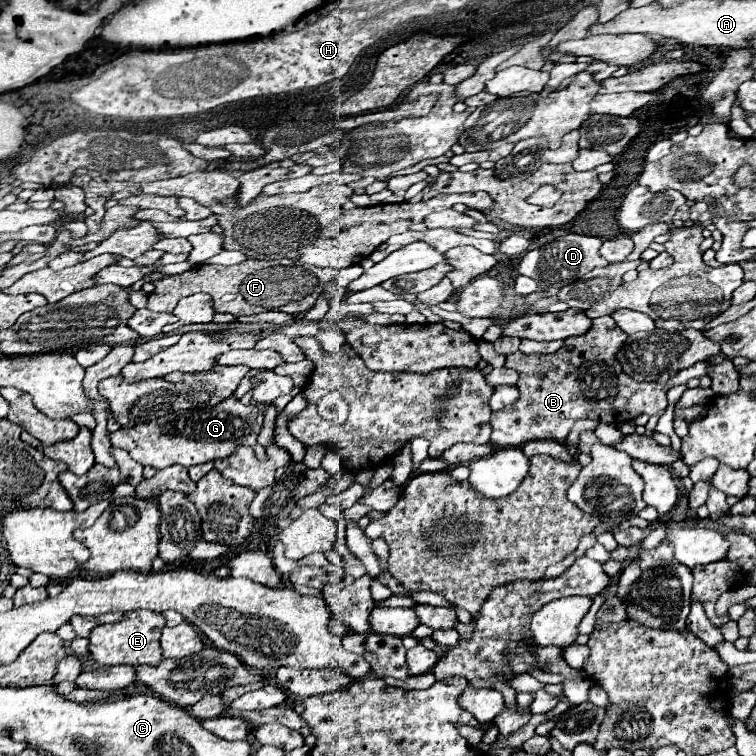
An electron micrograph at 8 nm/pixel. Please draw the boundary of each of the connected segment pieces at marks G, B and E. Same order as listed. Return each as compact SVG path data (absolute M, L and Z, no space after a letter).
M231 395L215 407L179 411L173 415L159 417L157 421L151 421L147 425L137 425L133 429L121 427L109 437L113 447L129 451L129 455L141 465L151 465L155 469L165 469L171 465L193 467L207 461L229 457L229 453L233 453L239 445L253 447L257 459L265 461L267 459L265 447L257 443L261 425L263 425L263 413L255 405L243 405L235 395Z
M599 317L593 321L593 327L579 337L569 337L563 341L563 347L551 355L525 355L521 351L507 355L505 367L515 369L521 373L521 381L517 381L517 387L521 391L521 397L517 403L495 411L491 415L491 441L499 447L517 447L527 441L535 439L549 439L557 443L565 443L567 435L577 419L597 419L601 423L625 423L633 421L637 415L661 415L667 409L667 391L671 387L671 381L667 385L661 383L647 383L647 381L635 381L629 375L621 371L619 361L615 359L615 353L621 349L623 341L627 339L627 333L623 333L617 323L611 317Z
M129 611L125 613L125 619L121 619L115 625L99 625L91 631L89 639L89 651L91 657L99 663L99 665L131 665L137 667L141 663L145 665L159 665L163 655L161 655L161 647L159 647L159 637L161 637L161 629L165 627L165 617L161 613L153 613L153 611Z

